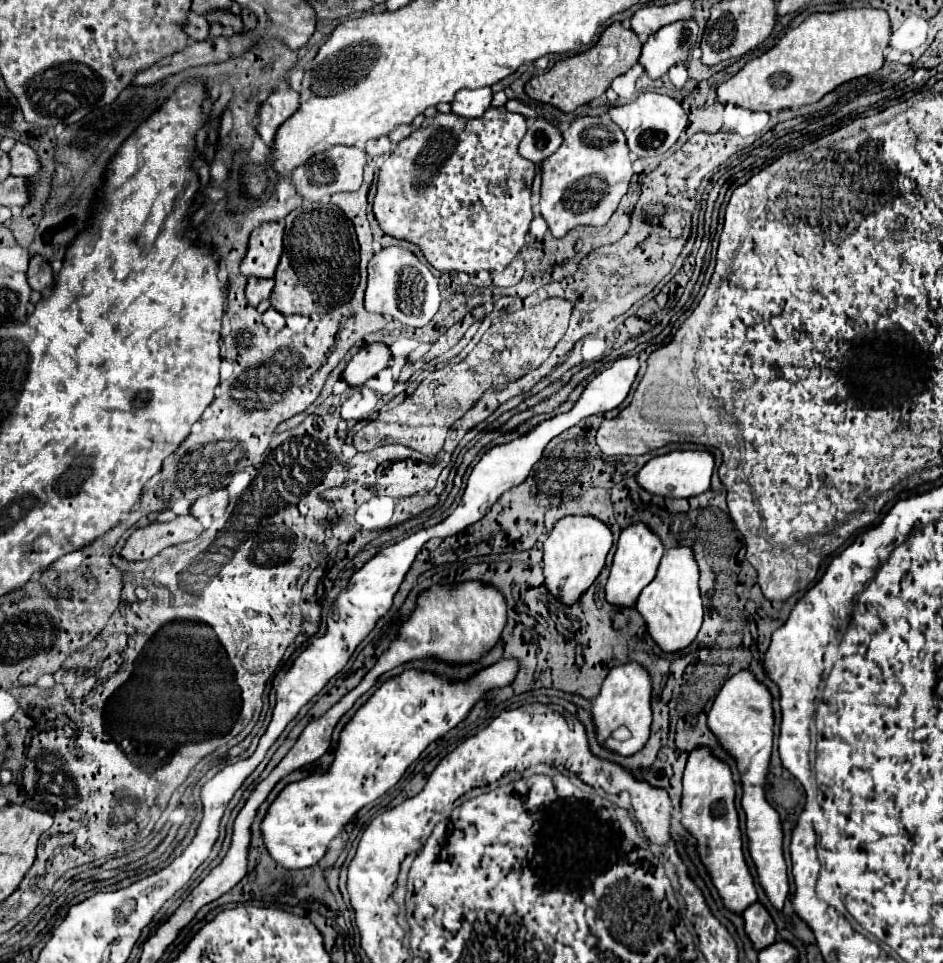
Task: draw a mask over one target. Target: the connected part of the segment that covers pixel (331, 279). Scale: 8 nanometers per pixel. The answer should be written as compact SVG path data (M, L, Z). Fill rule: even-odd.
M310 202L286 218L284 252L270 296L274 310L284 316L322 314L346 304L360 284L360 246L352 222L334 204Z

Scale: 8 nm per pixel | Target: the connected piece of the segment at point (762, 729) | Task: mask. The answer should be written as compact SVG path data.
M740 670L734 674L718 692L714 698L712 710L708 712L708 730L716 736L718 744L726 754L730 754L738 766L740 772L740 784L742 784L742 808L746 812L746 836L748 836L748 852L752 856L752 862L758 872L758 882L762 890L766 892L770 904L776 910L782 910L784 900L788 896L788 868L782 854L782 826L778 812L766 802L764 798L764 784L766 784L766 772L772 752L772 740L774 740L774 712L772 712L772 696L756 682L754 674L750 670Z

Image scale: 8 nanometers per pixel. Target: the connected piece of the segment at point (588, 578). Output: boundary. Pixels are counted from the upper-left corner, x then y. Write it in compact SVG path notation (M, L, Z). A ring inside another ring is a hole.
M564 516L556 522L554 530L544 540L544 586L546 590L560 600L564 606L574 606L580 602L582 594L594 584L598 574L604 568L606 554L612 548L612 532L610 528L592 518L592 516Z

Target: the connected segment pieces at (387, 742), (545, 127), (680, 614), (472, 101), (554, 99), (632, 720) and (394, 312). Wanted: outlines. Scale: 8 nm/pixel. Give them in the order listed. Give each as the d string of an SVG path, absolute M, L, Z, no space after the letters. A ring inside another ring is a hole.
M500 660L466 682L448 682L418 670L406 670L384 682L342 730L330 770L288 784L270 806L262 820L270 856L284 868L308 868L320 862L330 840L362 806L390 790L428 744L460 724L488 690L510 684L516 672L516 660Z
M540 118L540 120L534 120L528 124L528 132L518 146L518 154L522 154L522 158L538 164L540 160L554 154L560 144L562 144L560 128L548 124L544 118Z
M670 548L660 560L656 578L642 590L636 610L644 618L646 632L664 652L680 652L688 648L702 626L702 598L698 590L698 564L690 548Z
M462 88L458 90L452 106L452 112L462 118L478 118L482 116L492 102L492 90L490 88Z
M614 22L600 34L598 42L592 48L576 56L558 60L546 74L530 78L530 82L524 86L524 92L528 98L542 104L552 104L564 114L574 112L578 106L588 104L596 96L602 96L616 76L628 72L638 62L640 52L642 42L638 40L638 36L630 28L622 28L622 24Z
M626 664L626 666L616 666L608 672L600 694L592 702L590 714L592 722L596 728L596 738L600 744L604 744L608 750L620 754L620 756L632 756L638 750L644 748L648 736L650 736L650 724L652 724L652 710L650 710L650 676L648 672L638 666L638 664ZM626 726L630 730L630 738L620 742L614 740L614 732Z
M390 246L374 254L372 260L368 262L368 288L364 306L368 312L388 314L394 320L402 322L404 326L422 328L438 312L440 306L438 282L428 270L428 266L420 262L410 250L404 250L400 246Z

